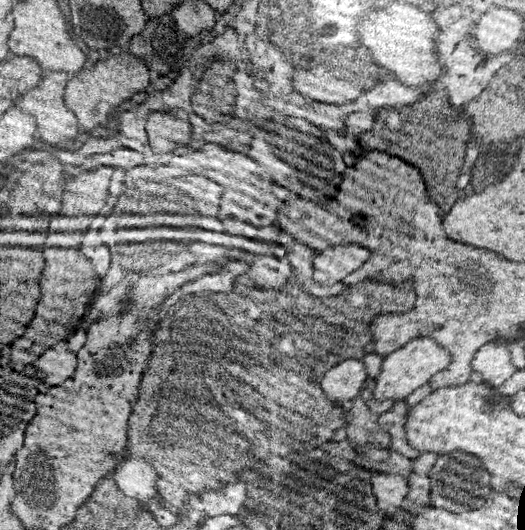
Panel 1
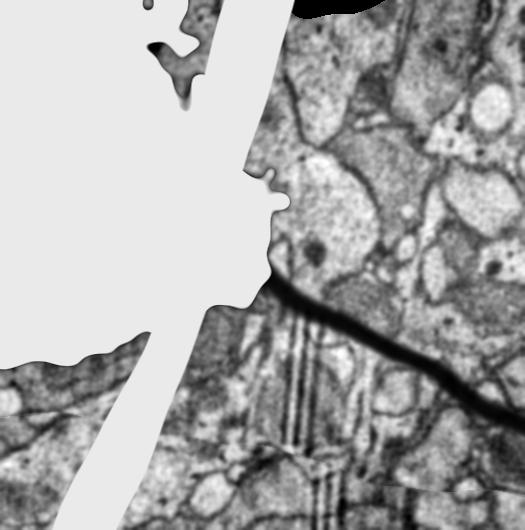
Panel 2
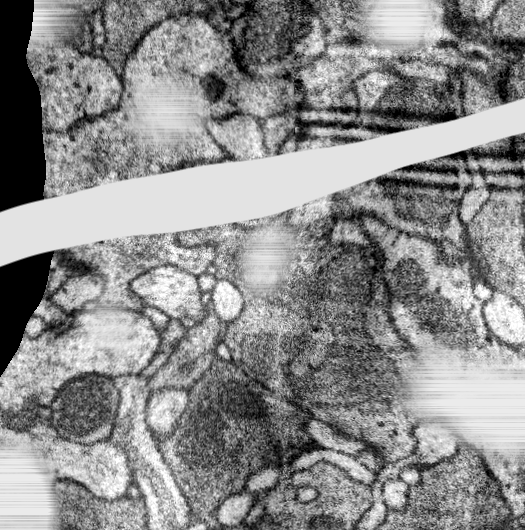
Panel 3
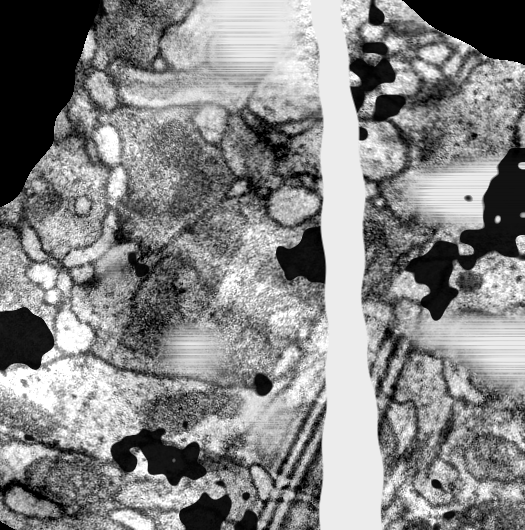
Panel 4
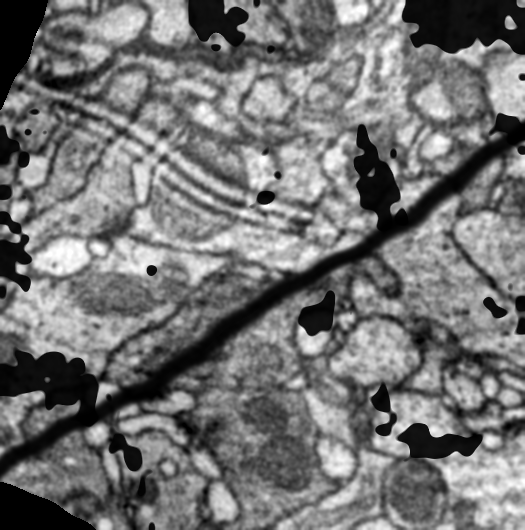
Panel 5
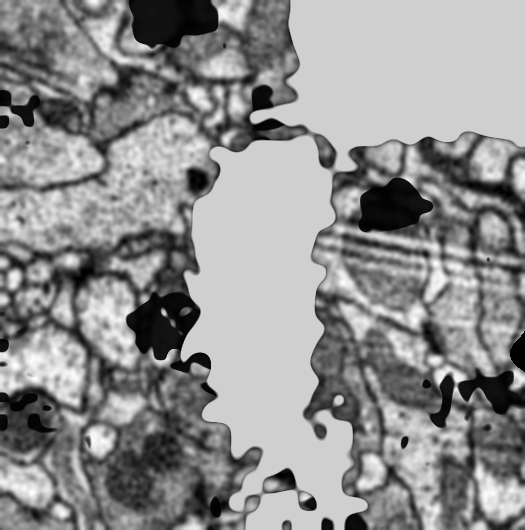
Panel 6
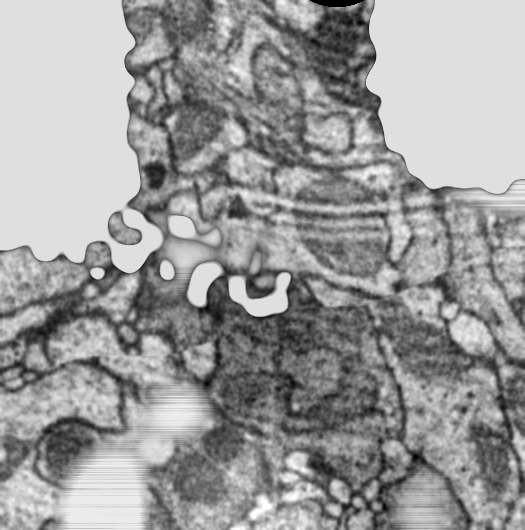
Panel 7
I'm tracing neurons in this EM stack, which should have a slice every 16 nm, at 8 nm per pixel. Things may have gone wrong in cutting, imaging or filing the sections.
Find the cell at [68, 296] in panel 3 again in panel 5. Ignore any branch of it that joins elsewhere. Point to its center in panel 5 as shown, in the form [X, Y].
[465, 393]

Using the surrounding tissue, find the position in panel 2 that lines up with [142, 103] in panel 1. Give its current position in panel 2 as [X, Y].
[426, 416]

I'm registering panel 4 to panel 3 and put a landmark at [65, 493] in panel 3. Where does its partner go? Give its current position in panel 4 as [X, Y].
[180, 0]

